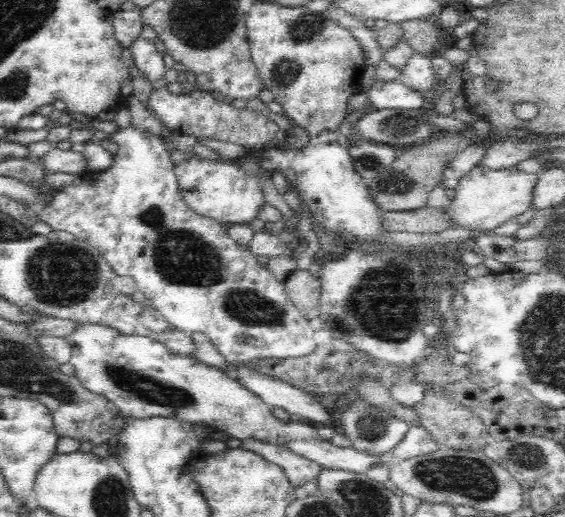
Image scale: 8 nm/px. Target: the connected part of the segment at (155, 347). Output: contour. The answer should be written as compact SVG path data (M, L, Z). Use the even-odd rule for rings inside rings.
M81 325L66 337L69 347L72 348L70 363L75 367L74 378L79 380L92 394L107 398L117 406L120 413L127 418L163 417L192 422L206 427L208 430L227 430L227 434L237 440L253 439L267 442L273 446L283 446L308 461L319 464L322 468L347 470L353 473L365 473L369 466L380 462L365 452L351 447L339 448L331 441L321 439L318 428L311 428L301 422L281 422L271 414L272 407L263 403L240 382L231 380L225 372L217 368L201 364L195 358L181 356L171 352L161 342L145 336L122 334L117 330L100 325Z

